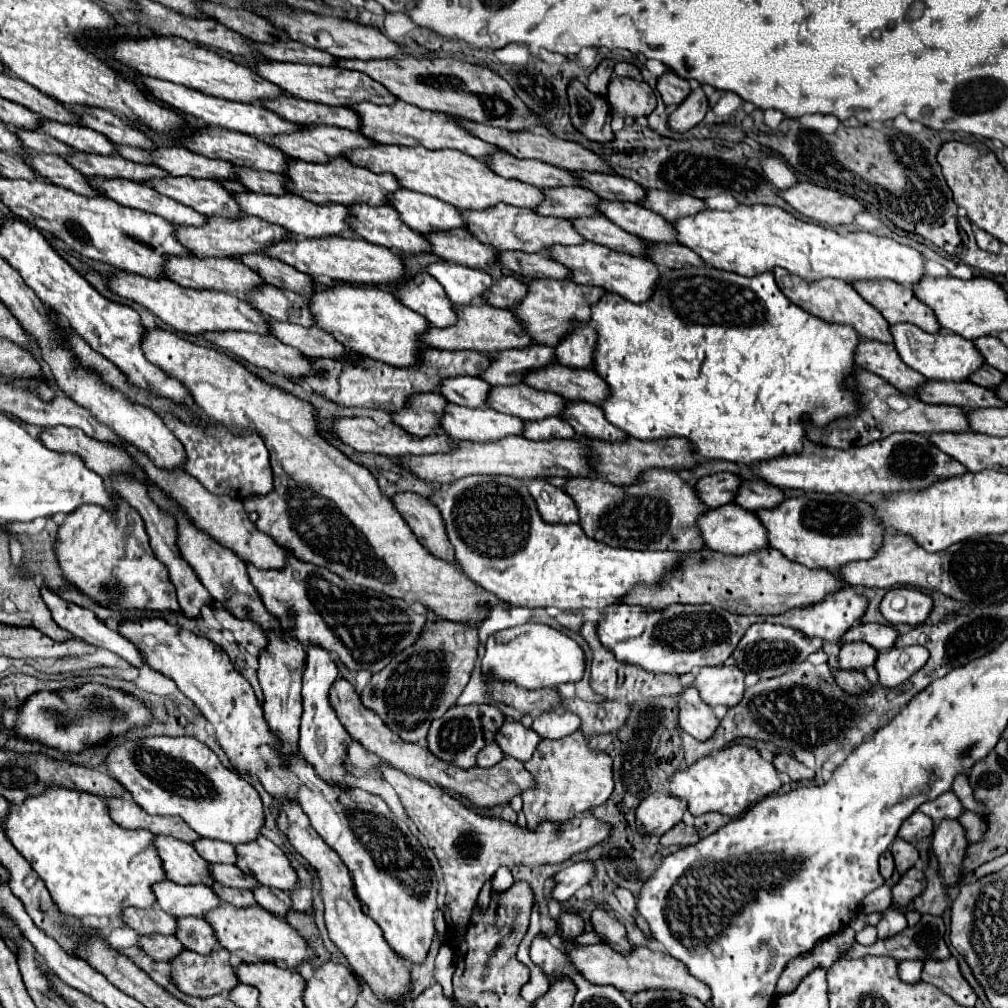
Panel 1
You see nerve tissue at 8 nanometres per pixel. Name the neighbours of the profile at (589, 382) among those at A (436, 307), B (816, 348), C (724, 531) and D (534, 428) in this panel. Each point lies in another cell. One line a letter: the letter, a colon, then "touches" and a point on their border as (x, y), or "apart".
A: apart
B: touches (606, 383)
C: apart
D: apart

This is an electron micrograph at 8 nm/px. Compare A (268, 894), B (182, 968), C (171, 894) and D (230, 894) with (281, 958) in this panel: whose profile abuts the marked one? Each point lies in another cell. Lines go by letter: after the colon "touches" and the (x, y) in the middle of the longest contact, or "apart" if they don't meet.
A: touches (270, 912)
B: touches (225, 948)
C: touches (212, 909)
D: touches (239, 907)

